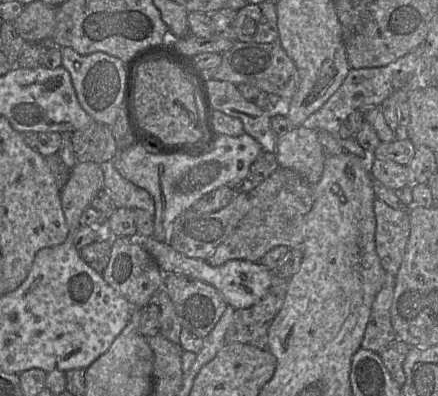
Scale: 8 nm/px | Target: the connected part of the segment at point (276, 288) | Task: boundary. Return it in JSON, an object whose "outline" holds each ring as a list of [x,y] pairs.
{"outline":[[[273,272],[266,295],[255,305],[235,311],[225,333],[225,343],[267,348],[269,328],[284,304],[289,278]]]}

